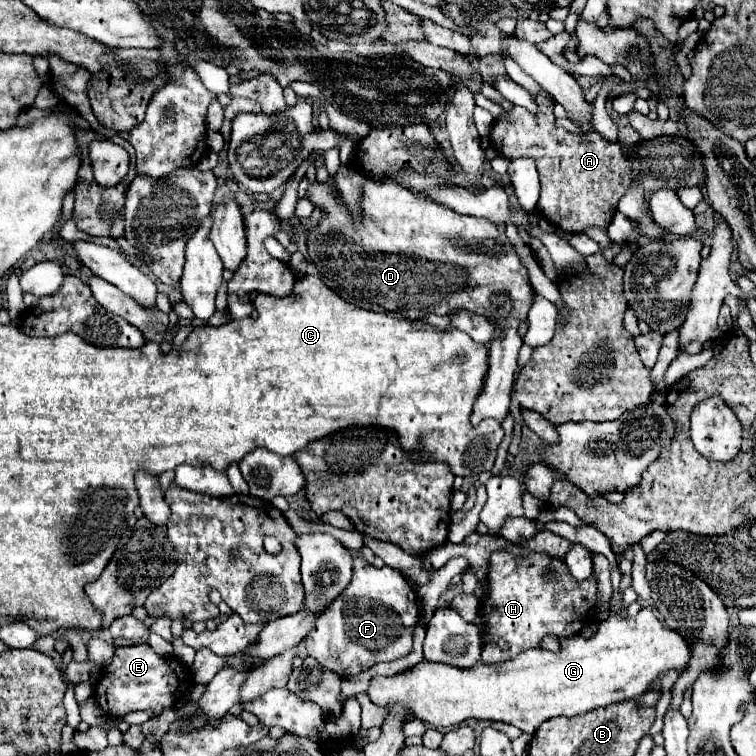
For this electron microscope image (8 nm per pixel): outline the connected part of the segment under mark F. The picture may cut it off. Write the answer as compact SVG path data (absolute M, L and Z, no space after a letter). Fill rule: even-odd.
M356 557L352 581L316 619L316 629L306 637L306 651L322 667L350 679L376 663L408 655L418 619L418 595L402 573L388 565L378 569Z

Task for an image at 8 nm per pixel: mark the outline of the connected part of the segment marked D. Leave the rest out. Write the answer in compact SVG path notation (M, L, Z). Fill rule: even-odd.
M366 179L362 183L360 187L362 215L352 215L342 195L334 189L334 185L328 183L312 183L308 187L306 197L322 213L318 225L304 231L308 255L316 265L320 277L332 281L338 291L342 291L348 299L352 299L352 303L368 307L378 305L392 313L398 311L402 313L404 319L410 321L418 321L428 313L446 315L464 309L478 315L488 315L492 323L500 323L500 327L504 327L506 337L496 339L496 343L490 343L488 371L484 377L482 391L470 415L472 425L478 425L482 419L488 417L502 423L510 413L510 393L514 383L514 371L518 367L518 349L522 347L518 325L528 317L534 299L528 273L522 267L514 247L508 243L506 235L486 219L458 215L448 207L440 207L438 203L412 195L408 189L400 187L390 179L384 181Z

